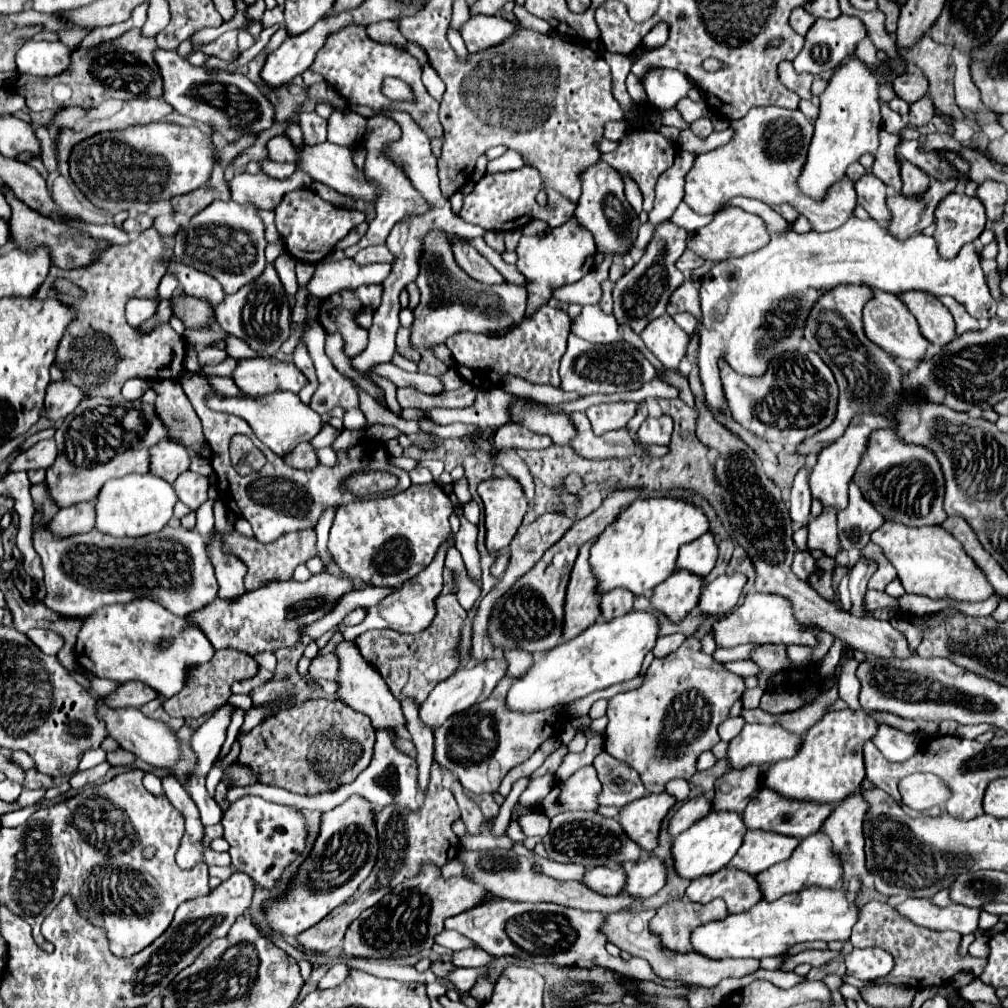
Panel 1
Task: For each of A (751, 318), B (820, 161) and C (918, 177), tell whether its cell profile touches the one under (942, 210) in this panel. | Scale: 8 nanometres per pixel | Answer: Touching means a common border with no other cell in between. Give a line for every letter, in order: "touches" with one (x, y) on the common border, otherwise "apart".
A: touches (941, 254)
B: apart
C: apart

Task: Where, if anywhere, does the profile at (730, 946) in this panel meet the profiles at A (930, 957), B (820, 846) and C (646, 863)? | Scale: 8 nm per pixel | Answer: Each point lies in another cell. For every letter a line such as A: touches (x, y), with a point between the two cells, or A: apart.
A: touches (855, 923)
B: touches (801, 891)
C: apart

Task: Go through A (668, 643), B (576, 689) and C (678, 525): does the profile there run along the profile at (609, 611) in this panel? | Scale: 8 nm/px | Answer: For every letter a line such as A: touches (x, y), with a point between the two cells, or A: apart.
A: apart
B: touches (616, 617)
C: touches (620, 587)

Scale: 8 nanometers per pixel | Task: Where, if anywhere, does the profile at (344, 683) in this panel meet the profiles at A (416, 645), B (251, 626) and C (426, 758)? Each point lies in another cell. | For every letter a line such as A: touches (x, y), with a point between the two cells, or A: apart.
A: touches (376, 670)
B: apart
C: touches (402, 712)

